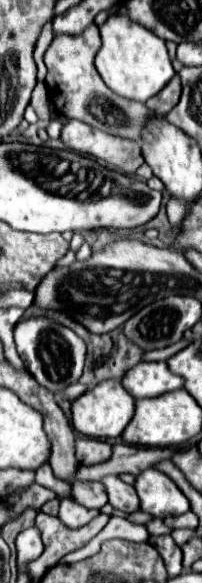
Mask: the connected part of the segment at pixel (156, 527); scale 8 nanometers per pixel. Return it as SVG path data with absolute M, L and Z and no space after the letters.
M152 518L146 522L146 530L150 532L150 536L160 536L160 534L170 534L170 528L166 528L162 524L160 518Z

